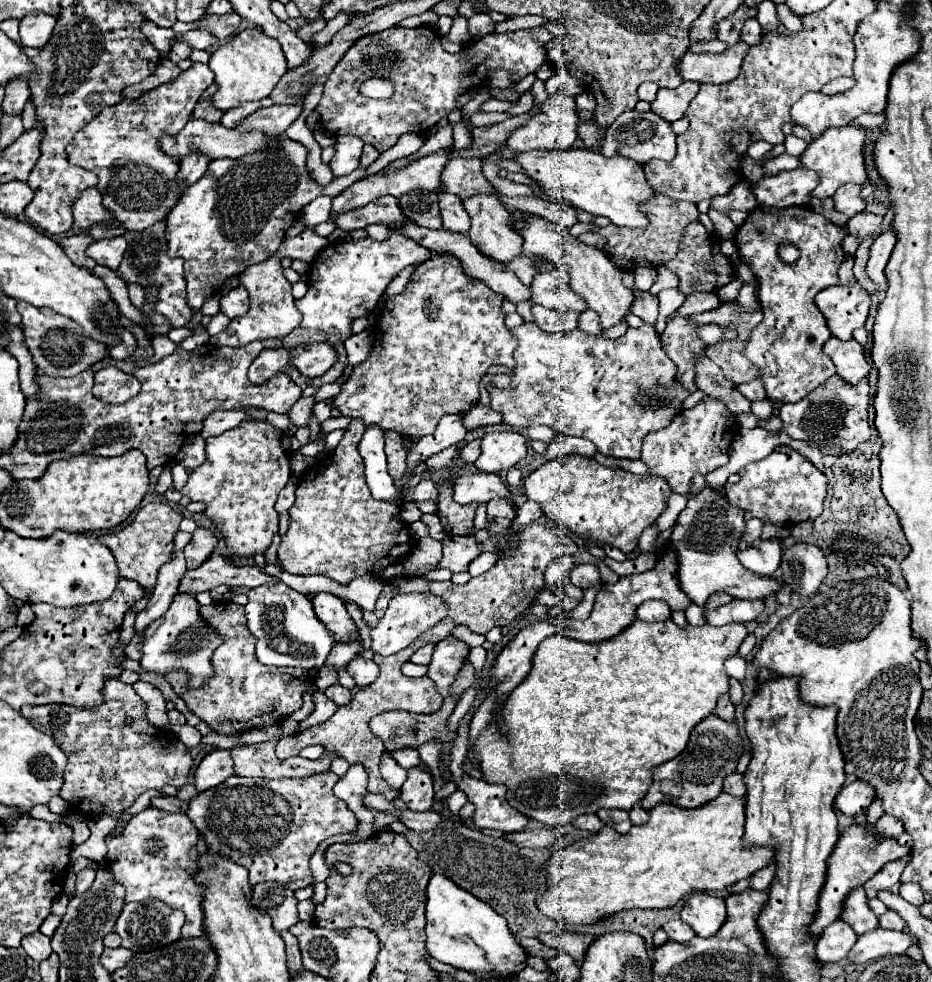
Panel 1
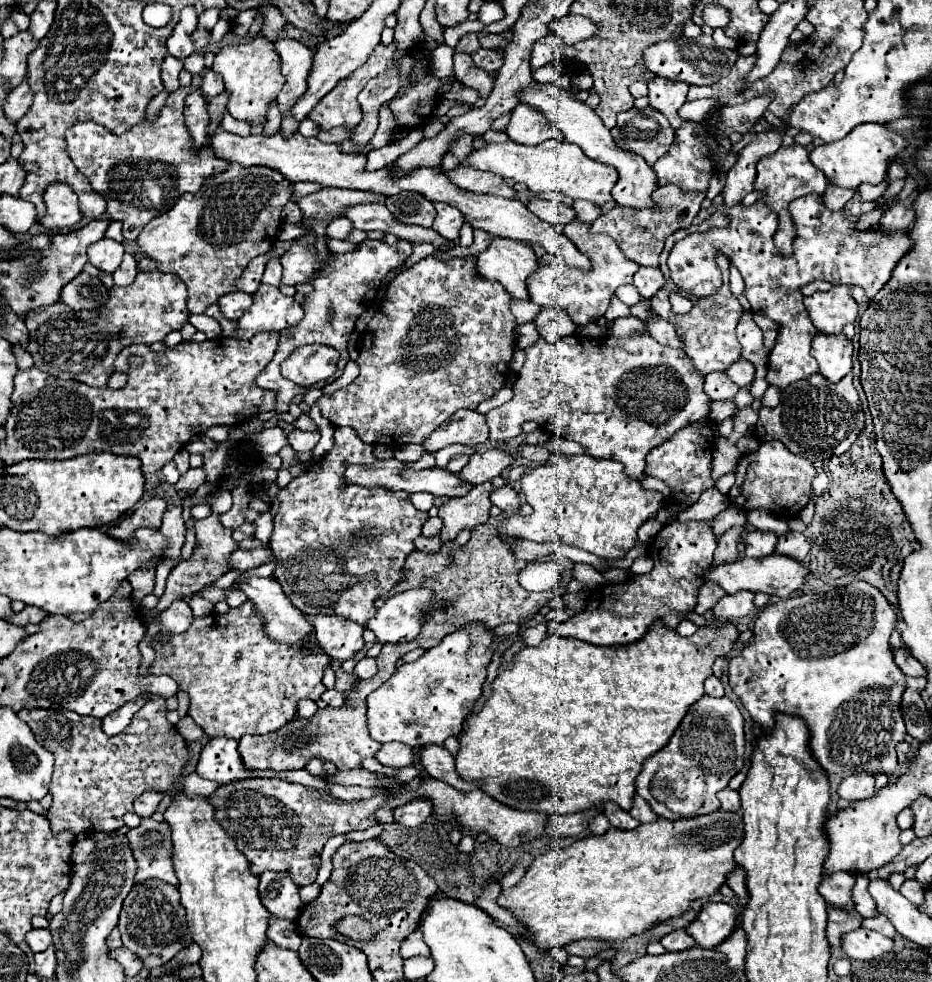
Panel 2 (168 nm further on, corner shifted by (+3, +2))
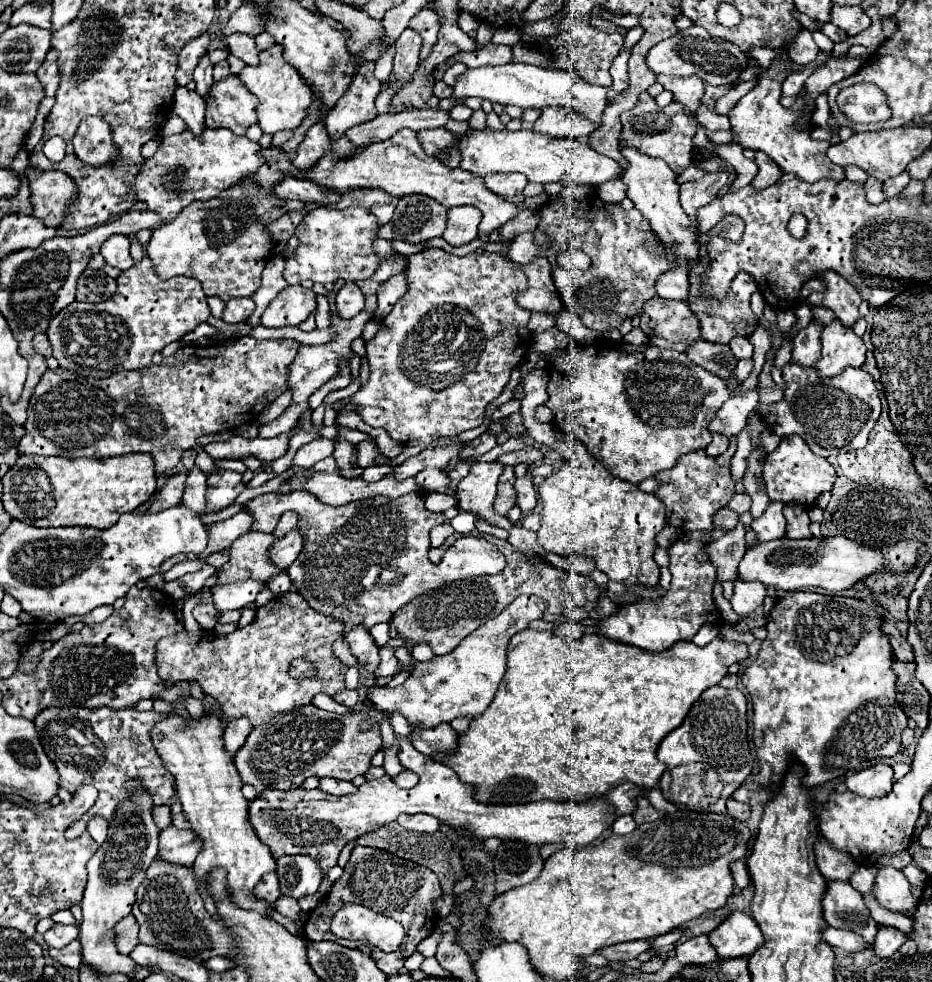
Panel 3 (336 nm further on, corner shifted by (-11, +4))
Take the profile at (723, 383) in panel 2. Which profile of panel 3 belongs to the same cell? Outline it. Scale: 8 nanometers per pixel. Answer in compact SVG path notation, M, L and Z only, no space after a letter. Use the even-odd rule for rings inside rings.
M750 357L750 359L742 359L742 361L738 361L738 365L736 365L736 369L734 369L732 377L734 377L736 381L744 381L744 379L750 375L752 367L754 367L754 361L752 361L752 357Z

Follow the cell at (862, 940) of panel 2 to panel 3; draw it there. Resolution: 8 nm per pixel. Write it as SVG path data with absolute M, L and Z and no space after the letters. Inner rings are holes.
M826 927L822 931L822 937L828 945L832 947L840 947L848 953L860 953L866 949L866 943L862 937L858 937L856 933L852 931L846 931L846 929L836 929L836 927Z

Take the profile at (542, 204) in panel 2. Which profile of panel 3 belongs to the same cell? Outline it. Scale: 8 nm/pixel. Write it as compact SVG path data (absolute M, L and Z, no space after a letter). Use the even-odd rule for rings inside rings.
M522 209L514 219L510 219L506 225L500 227L502 231L502 237L512 241L516 235L524 233L524 231L536 231L536 225L538 225L538 211L532 211L532 209Z

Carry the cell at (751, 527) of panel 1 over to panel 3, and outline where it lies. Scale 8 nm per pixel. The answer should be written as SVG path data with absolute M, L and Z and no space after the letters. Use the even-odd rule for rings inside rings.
M738 523L736 529L726 533L724 537L712 541L706 547L706 553L712 561L712 565L716 565L716 573L718 573L720 581L728 581L728 579L736 577L738 563L742 561L742 557L746 553L744 535L746 535L746 529L742 523Z

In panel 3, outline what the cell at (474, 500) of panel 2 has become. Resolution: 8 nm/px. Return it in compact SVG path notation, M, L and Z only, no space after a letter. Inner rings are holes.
M504 467L504 473L498 481L498 497L494 501L494 509L500 515L508 515L508 511L516 505L516 489L514 489L514 467Z

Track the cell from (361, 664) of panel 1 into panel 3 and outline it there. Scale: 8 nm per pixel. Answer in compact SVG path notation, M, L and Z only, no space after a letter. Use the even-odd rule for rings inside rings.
M382 647L380 649L380 659L382 659L382 663L376 671L376 677L394 677L400 671L400 663L398 663L392 647Z

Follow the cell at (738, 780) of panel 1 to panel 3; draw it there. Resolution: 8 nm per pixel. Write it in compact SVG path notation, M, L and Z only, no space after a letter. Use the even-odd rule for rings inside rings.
M728 799L726 801L726 815L736 819L736 821L746 821L748 815L750 815L750 805L746 803L738 803L734 799Z

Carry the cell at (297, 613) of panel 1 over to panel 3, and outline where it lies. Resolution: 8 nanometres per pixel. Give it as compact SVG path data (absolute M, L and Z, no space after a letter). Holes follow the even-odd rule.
M236 581L236 583L214 583L210 587L212 601L218 607L218 611L228 611L228 609L242 609L248 603L256 599L256 593L264 587L262 581Z

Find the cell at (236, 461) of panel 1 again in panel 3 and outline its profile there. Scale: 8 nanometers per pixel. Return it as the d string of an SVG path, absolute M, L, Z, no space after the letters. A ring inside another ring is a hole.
M244 511L236 513L234 517L230 517L226 521L218 521L214 525L210 525L208 547L202 553L198 553L198 559L206 559L208 555L212 555L216 551L228 549L236 537L248 533L250 525L252 525L252 515L244 513Z

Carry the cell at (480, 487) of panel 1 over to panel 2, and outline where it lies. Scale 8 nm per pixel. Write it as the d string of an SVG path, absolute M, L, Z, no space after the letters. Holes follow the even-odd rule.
M398 459L374 461L372 465L348 465L346 473L344 473L344 481L356 483L356 485L366 485L366 487L382 485L382 487L388 487L392 491L406 491L406 493L426 491L426 493L432 493L436 497L464 497L474 487L474 485L466 483L458 473L452 473L448 469L432 467L432 469L424 469L424 471L412 471L412 469L404 467Z

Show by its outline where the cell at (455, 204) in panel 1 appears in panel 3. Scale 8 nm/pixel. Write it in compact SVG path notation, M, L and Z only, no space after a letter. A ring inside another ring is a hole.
M452 207L448 209L448 225L444 231L444 241L450 245L466 245L478 237L478 223L482 219L476 207Z

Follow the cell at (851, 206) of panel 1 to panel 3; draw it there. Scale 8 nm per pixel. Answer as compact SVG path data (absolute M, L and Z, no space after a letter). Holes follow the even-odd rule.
M900 173L900 175L896 175L894 179L888 179L888 181L884 181L884 193L886 193L886 197L890 199L890 197L894 197L894 195L898 195L906 185L908 185L908 181L910 181L910 177L908 177L908 173Z

